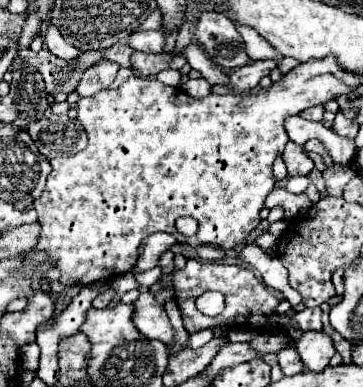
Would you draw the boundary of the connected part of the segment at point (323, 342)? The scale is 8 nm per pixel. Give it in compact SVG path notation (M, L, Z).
M306 331L294 347L308 371L322 371L336 353L332 339L324 331Z

